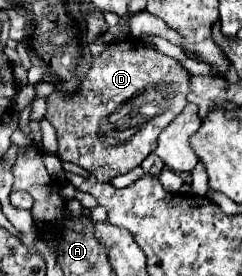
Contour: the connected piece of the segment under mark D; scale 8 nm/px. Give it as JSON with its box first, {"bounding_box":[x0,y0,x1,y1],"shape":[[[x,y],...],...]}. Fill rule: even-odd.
{"bounding_box":[45,37,189,183],"shape":[[[135,37],[111,43],[99,57],[93,59],[91,69],[81,79],[81,85],[73,95],[65,97],[61,93],[51,93],[47,97],[45,117],[57,131],[59,159],[81,165],[103,183],[109,183],[113,177],[139,167],[143,159],[155,151],[159,133],[175,119],[175,115],[179,115],[181,107],[185,105],[187,77],[189,73],[175,59],[145,47]]]}

